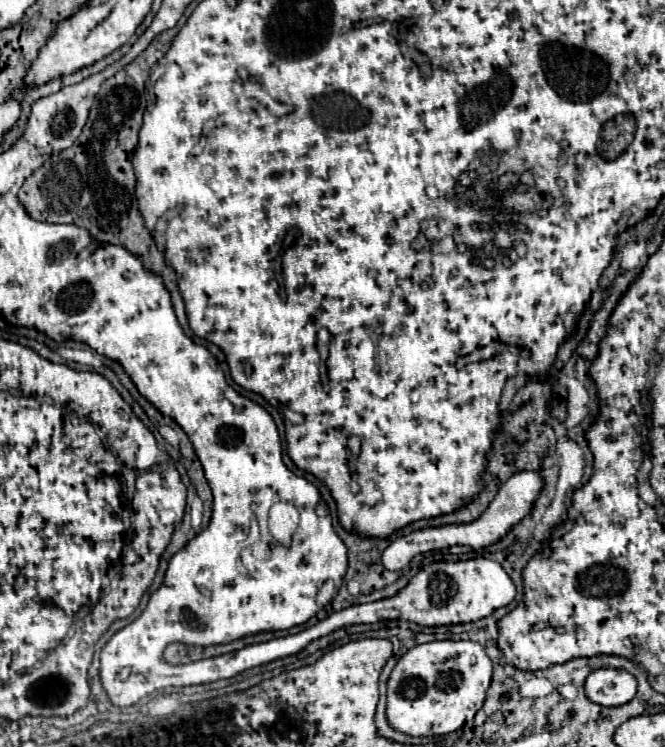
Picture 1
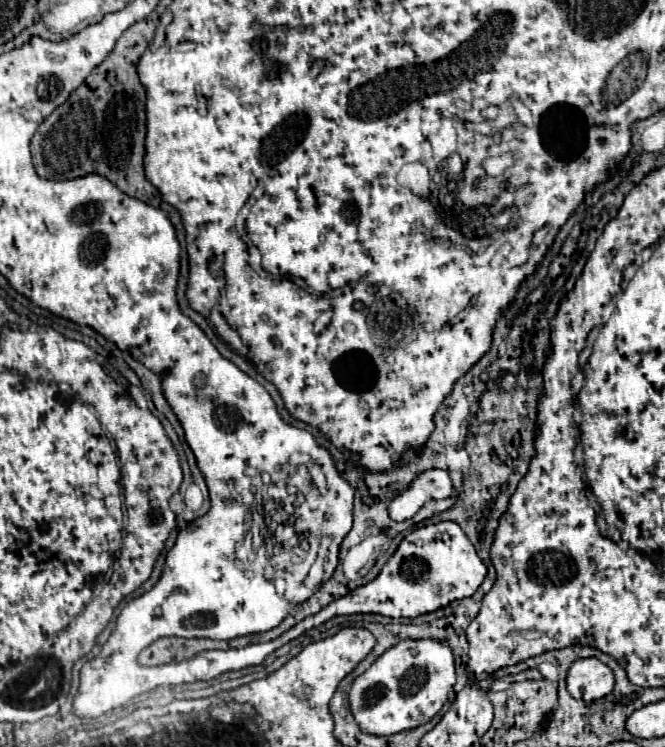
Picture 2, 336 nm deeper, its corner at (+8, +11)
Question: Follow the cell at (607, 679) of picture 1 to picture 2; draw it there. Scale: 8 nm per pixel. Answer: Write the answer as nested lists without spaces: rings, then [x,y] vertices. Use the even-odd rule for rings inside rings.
[[[580,658],[570,666],[566,684],[574,698],[592,702],[614,690],[614,674],[598,658]]]

